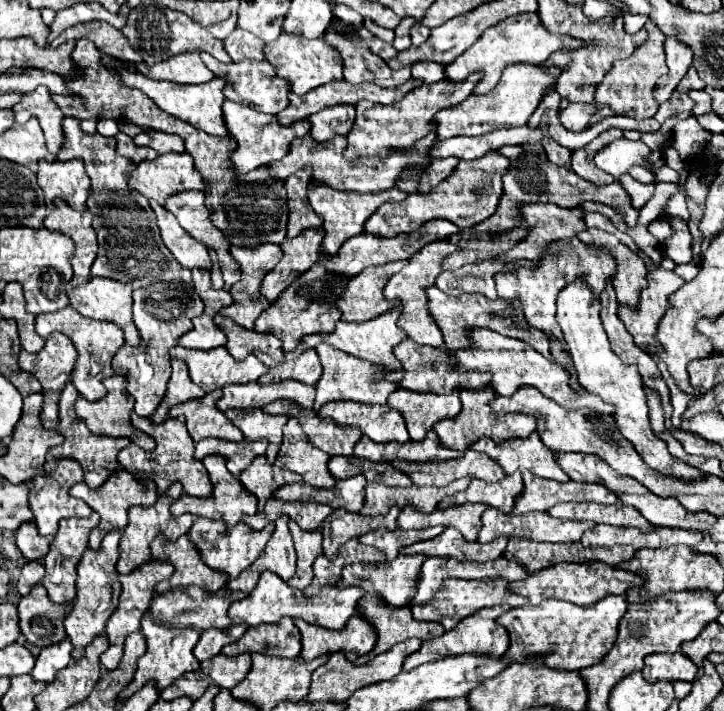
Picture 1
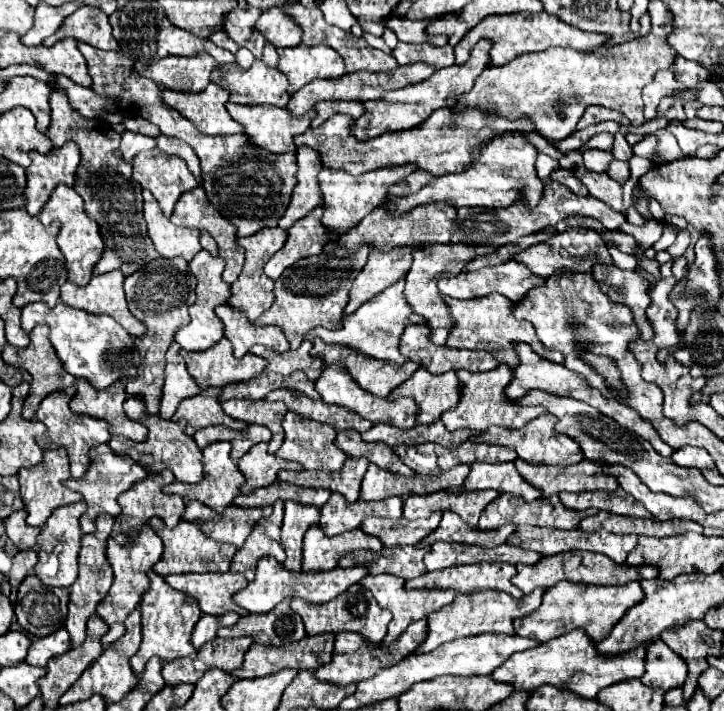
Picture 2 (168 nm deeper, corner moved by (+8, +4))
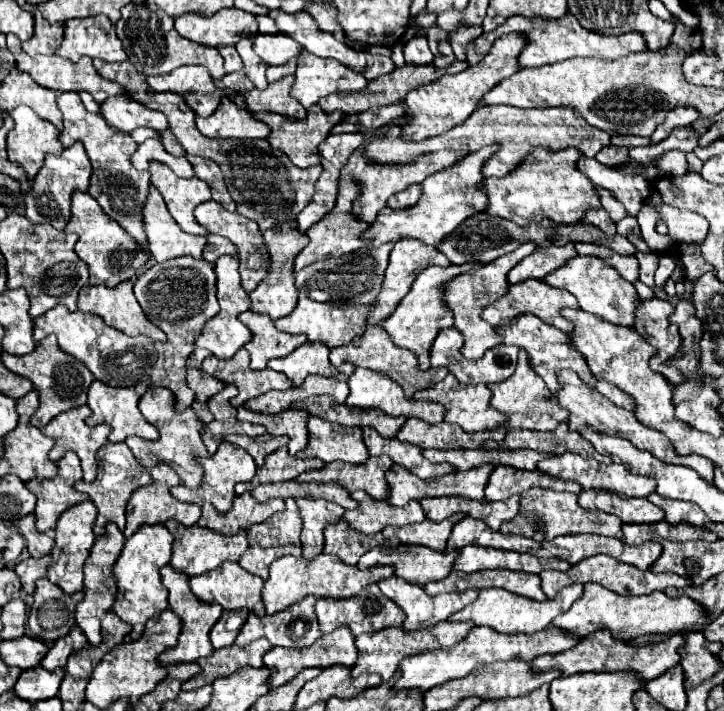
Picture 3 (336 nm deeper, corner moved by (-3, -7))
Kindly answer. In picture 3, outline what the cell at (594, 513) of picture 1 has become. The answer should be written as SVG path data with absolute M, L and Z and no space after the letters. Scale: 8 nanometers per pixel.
M582 491L578 495L578 503L582 509L598 509L604 513L612 513L622 519L622 523L658 523L664 519L664 511L652 505L648 499L624 497L608 491Z

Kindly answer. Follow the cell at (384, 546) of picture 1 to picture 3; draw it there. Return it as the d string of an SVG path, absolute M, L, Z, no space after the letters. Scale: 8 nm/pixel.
M460 513L440 521L440 523L432 523L428 519L424 519L422 523L416 523L412 527L386 527L382 531L384 537L398 537L404 545L424 545L430 547L434 551L444 551L448 535L454 527L454 523L458 523L462 519Z

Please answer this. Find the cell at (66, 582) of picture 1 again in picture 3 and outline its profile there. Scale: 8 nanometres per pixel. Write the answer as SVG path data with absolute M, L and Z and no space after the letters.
M84 501L84 503L78 503L76 507L64 511L64 515L60 515L58 523L56 523L56 547L58 551L54 551L54 559L52 559L52 565L48 569L48 579L52 583L56 583L64 593L72 595L76 591L82 591L84 589L84 561L90 553L90 547L94 543L94 533L92 533L92 523L96 519L96 507L92 501Z

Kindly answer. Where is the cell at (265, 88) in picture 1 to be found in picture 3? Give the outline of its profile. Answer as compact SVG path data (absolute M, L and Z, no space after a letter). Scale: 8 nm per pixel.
M286 77L278 83L270 83L264 91L258 91L258 89L250 91L244 95L244 107L252 109L252 113L254 111L272 111L272 113L304 119L306 109L294 97L290 97L290 85L292 85L292 77Z

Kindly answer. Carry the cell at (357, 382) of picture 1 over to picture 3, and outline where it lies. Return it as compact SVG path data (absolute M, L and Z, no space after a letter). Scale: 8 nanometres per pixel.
M376 325L376 327L366 327L366 333L364 333L362 337L356 337L356 339L348 345L348 353L345 349L346 347L343 346L331 349L329 359L334 367L342 365L346 357L346 363L352 363L354 367L364 367L364 369L372 369L372 371L386 373L392 381L396 381L396 383L402 387L406 399L410 399L410 397L414 395L414 391L432 387L434 383L442 381L442 379L448 375L448 371L444 371L444 367L442 367L442 369L416 371L416 357L412 357L410 351L406 351L406 349L402 349L402 347L396 347L396 345L388 339L388 335L384 333L384 329L380 329L378 325Z

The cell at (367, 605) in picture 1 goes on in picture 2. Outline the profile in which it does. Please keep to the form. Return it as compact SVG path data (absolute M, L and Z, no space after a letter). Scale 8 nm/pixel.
M381 574L381 576L365 576L361 580L361 584L365 588L369 588L377 600L377 604L381 608L387 608L391 614L393 614L393 620L389 622L389 632L387 632L387 638L383 640L385 644L391 644L401 632L405 632L405 628L415 622L415 620L421 620L425 616L429 616L431 612L437 612L439 608L447 606L453 602L455 598L455 592L421 592L421 590L405 590L405 582L397 576L389 576L389 574Z

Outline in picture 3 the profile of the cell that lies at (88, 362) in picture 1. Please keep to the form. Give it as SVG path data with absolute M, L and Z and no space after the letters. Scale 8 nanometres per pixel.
M54 307L54 309L46 311L44 315L40 315L38 319L34 319L34 341L36 343L42 341L50 333L54 333L58 337L60 349L64 349L66 353L70 353L72 357L82 361L98 381L102 381L102 383L106 383L110 387L132 387L132 385L148 381L150 371L152 371L154 363L156 363L156 355L158 355L152 339L148 339L148 337L128 337L122 331L108 327L98 315L90 315L90 313L82 313L82 311L70 313L66 307Z

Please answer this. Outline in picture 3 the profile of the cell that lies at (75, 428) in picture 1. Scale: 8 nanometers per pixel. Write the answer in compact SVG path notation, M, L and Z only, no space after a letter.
M88 405L68 409L68 411L56 415L56 419L52 419L44 427L44 433L48 437L52 437L62 451L74 451L80 457L84 481L92 483L92 479L96 477L96 471L98 471L96 453L100 447L104 447L108 443L110 427L108 425L88 427L84 423L84 419L88 415L90 415Z

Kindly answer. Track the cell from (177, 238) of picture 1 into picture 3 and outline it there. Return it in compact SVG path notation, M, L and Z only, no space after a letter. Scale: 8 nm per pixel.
M150 187L150 195L142 215L144 215L144 227L150 243L150 253L156 261L162 263L184 255L202 259L206 237L204 235L192 237L184 233L168 213L162 195L154 187Z

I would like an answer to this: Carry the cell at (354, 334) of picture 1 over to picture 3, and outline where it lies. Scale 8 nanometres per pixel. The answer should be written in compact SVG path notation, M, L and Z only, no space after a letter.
M468 263L468 265L450 265L450 267L428 267L428 269L424 269L416 277L416 281L414 281L412 289L408 291L408 295L396 307L396 311L388 319L380 321L380 327L390 335L394 345L410 349L416 355L420 371L426 371L430 367L428 347L432 345L432 339L436 339L438 331L442 331L446 327L452 327L452 315L448 315L448 309L440 303L440 283L446 283L454 275L466 273L466 271L476 269L476 267L480 267L480 265L478 263Z

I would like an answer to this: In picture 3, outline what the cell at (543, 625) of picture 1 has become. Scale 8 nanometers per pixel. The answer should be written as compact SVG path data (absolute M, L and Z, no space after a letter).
M586 583L584 593L578 601L572 603L572 607L558 615L554 619L556 627L576 635L586 637L600 629L610 629L614 639L636 639L636 635L648 635L648 633L664 633L664 631L702 631L704 627L704 615L700 615L700 607L692 603L692 599L682 597L666 597L662 591L654 591L650 595L642 597L622 597L616 595L596 583Z

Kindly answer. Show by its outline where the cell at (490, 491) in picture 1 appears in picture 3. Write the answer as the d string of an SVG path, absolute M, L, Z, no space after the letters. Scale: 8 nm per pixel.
M498 465L484 489L486 501L504 501L512 495L522 495L532 487L544 487L550 491L570 491L580 493L580 485L562 479L548 479L548 475L540 475L540 471L520 471L512 467Z

